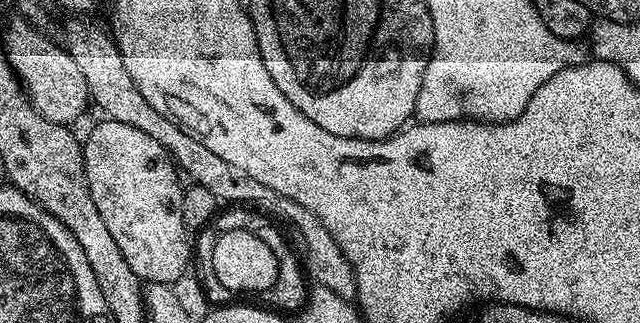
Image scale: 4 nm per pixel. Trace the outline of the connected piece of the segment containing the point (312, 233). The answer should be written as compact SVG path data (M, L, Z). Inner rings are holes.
M75 18L67 28L67 33L61 39L61 46L71 55L73 62L81 66L81 74L85 74L87 91L90 99L97 107L103 111L102 115L109 120L125 122L125 126L133 126L133 130L141 130L141 134L149 134L153 142L157 142L166 152L169 153L172 160L175 161L178 171L184 177L188 176L191 184L200 184L209 190L221 202L226 202L231 206L250 206L258 210L268 218L274 218L276 221L284 220L293 231L299 235L299 244L303 247L301 251L301 263L305 269L306 275L314 283L321 286L329 286L335 294L341 294L341 298L354 301L355 294L355 272L351 268L351 263L345 258L341 246L321 226L321 222L305 206L297 206L293 198L285 198L269 186L264 186L261 182L256 182L245 174L245 170L237 170L230 162L225 162L213 150L208 150L197 138L193 138L186 128L180 128L165 114L157 114L145 98L141 98L141 90L137 90L137 82L129 78L129 70L125 70L125 62L121 62L121 50L115 45L114 39L106 31L103 32L95 24L86 24L86 19Z

